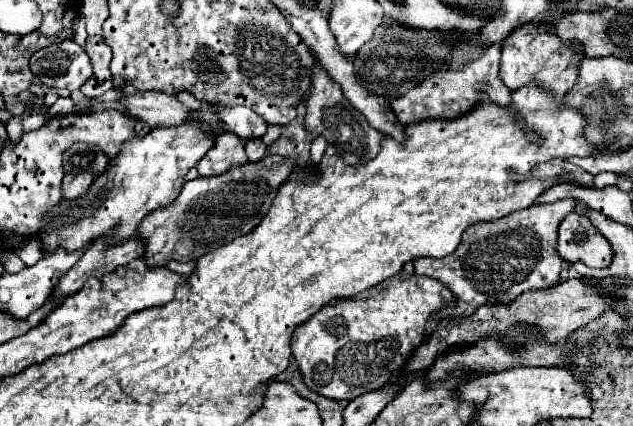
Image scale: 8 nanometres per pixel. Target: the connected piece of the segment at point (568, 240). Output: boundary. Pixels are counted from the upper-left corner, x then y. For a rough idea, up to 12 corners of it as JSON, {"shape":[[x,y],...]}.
{"shape":[[568,213],[558,227],[564,261],[606,267],[608,241],[586,215]]}

